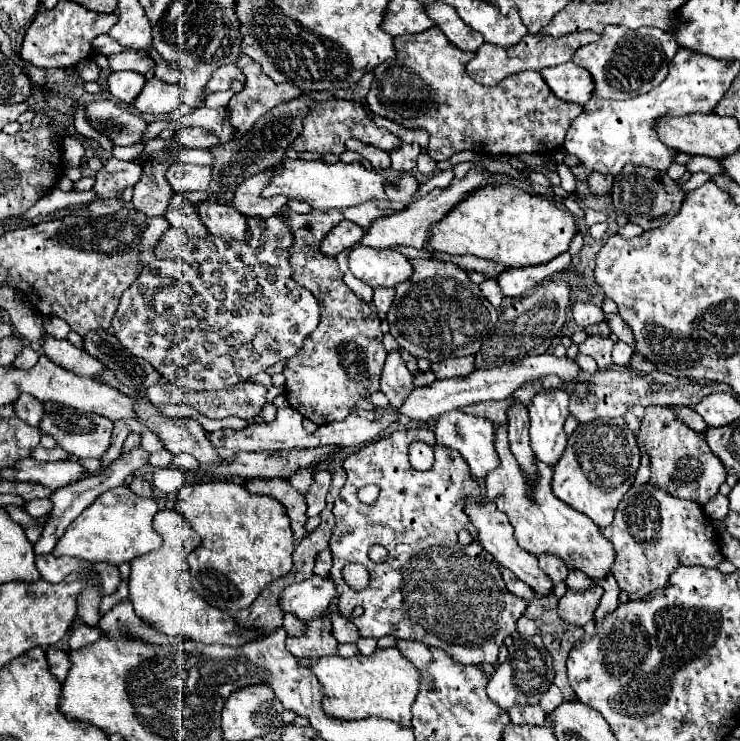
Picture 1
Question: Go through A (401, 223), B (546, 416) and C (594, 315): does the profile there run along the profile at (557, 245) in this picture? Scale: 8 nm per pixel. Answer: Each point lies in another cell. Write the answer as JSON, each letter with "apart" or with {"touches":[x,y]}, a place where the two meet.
{"A":{"touches":[452,207]},"B":"apart","C":"apart"}

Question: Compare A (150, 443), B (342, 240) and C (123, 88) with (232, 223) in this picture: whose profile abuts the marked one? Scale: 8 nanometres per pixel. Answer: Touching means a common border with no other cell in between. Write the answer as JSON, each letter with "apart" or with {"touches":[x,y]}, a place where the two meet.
{"A":"apart","B":"apart","C":"apart"}

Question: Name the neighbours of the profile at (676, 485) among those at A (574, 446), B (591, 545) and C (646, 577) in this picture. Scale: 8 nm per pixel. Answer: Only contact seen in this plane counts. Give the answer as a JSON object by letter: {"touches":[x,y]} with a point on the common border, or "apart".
{"A":{"touches":[637,443]},"B":"apart","C":{"touches":[674,496]}}

